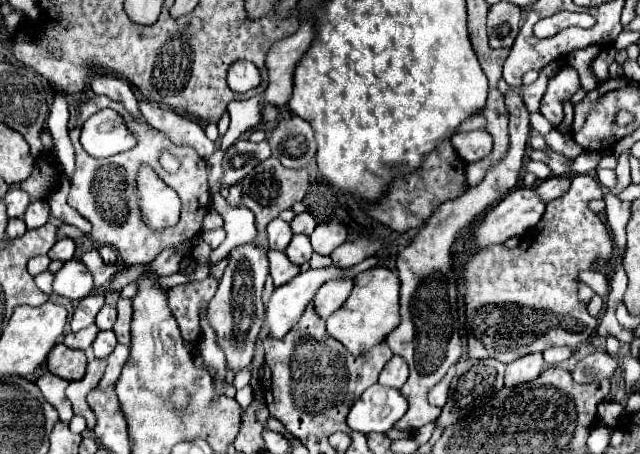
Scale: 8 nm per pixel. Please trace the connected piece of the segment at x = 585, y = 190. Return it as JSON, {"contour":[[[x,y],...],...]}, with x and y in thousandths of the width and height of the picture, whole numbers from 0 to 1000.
{"contour":[[[898,385],[892,394],[892,416],[870,434],[867,443],[855,447],[855,460],[848,469],[848,482],[830,504],[823,509],[823,518],[814,522],[814,535],[805,544],[805,548],[789,548],[786,540],[780,544],[767,544],[764,553],[748,553],[742,557],[727,584],[723,584],[723,628],[727,628],[727,725],[730,725],[730,778],[733,786],[739,791],[761,791],[761,786],[770,786],[770,791],[780,791],[783,800],[798,800],[811,786],[820,786],[827,778],[848,778],[852,769],[858,764],[892,764],[892,769],[902,769],[905,756],[914,756],[927,729],[933,725],[933,703],[923,698],[917,689],[917,672],[905,663],[905,597],[939,597],[945,584],[952,584],[961,566],[961,535],[955,526],[955,513],[952,513],[952,500],[939,487],[939,478],[933,469],[927,469],[920,460],[920,443],[927,438],[942,438],[942,421],[936,412],[936,403],[923,390],[923,385]]]}

